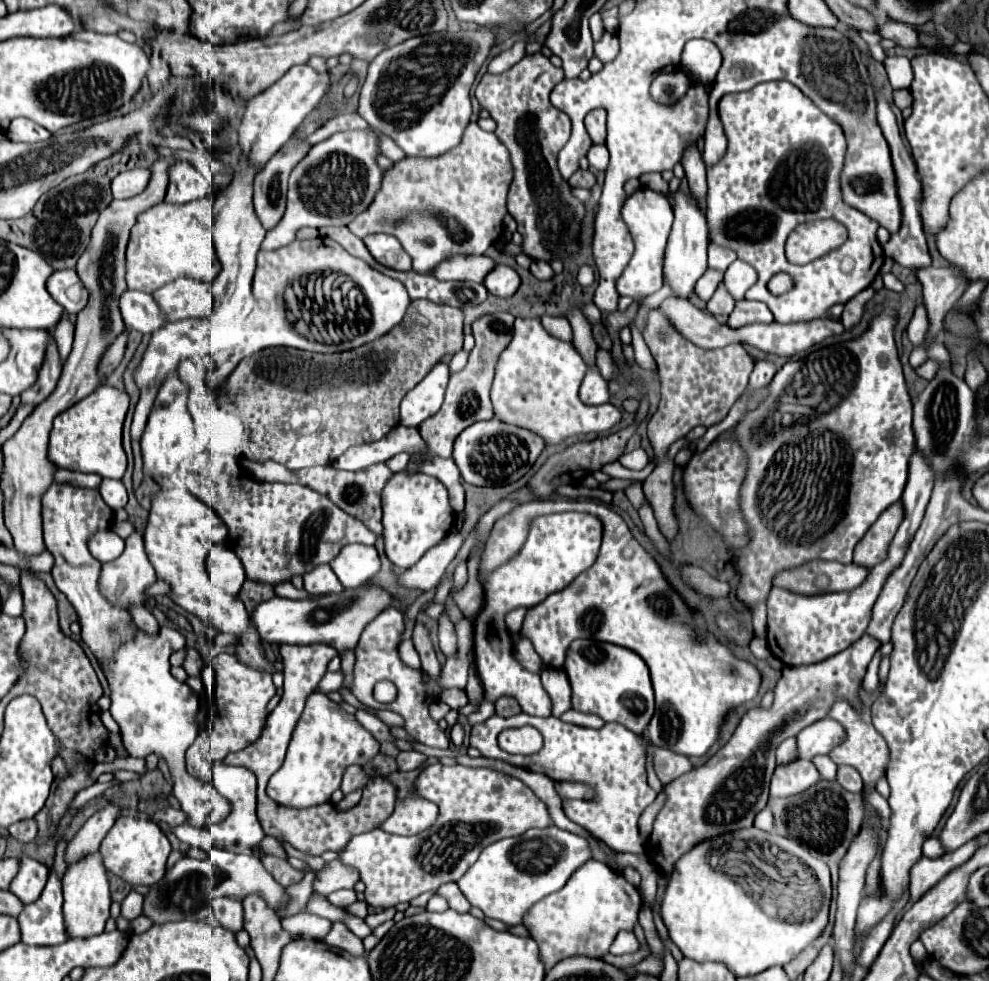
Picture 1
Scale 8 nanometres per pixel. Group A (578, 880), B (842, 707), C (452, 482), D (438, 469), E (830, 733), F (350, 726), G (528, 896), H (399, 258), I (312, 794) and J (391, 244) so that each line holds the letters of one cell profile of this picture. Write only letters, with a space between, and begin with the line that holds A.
A
B
C D
E
F I
G
H J

